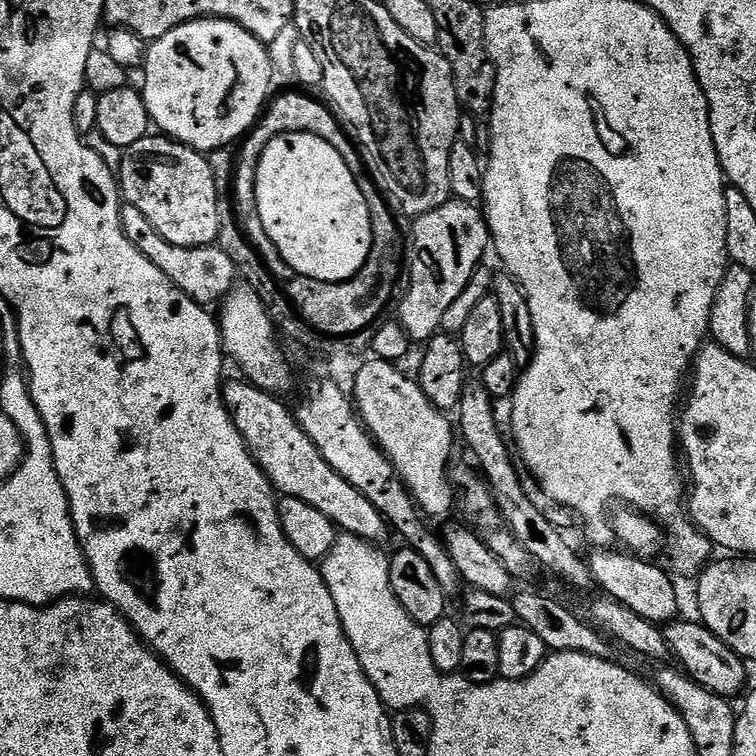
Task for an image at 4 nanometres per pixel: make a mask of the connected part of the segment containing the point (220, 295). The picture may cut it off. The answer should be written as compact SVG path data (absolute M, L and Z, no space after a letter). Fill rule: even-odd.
M125 203L121 207L120 218L126 238L134 242L137 250L146 258L150 258L150 262L154 262L154 266L158 266L158 270L162 270L162 274L170 278L174 287L182 290L182 294L189 296L194 303L205 306L219 305L237 283L236 264L220 249L220 246L206 248L174 246L157 234L154 226L146 222L146 214L142 214L142 210L138 210L138 206L133 204Z

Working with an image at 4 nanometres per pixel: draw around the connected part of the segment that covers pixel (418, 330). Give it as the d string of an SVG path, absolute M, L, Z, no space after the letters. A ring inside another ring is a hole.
M449 199L447 204L438 206L426 214L415 217L412 228L412 273L408 276L408 293L400 304L398 321L412 342L427 342L440 332L442 314L454 303L454 298L466 290L470 278L481 267L484 251L489 251L490 237L488 224L484 221L481 209L476 204L465 204L462 200Z

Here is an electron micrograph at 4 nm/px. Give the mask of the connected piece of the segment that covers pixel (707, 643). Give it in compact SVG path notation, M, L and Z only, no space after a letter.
M677 619L664 628L669 653L674 660L676 656L677 662L675 663L690 679L716 695L733 698L732 696L738 695L740 691L743 693L744 683L748 680L749 665L737 652L730 650L730 646L723 644L709 628L705 628L703 623L691 624L690 621L684 619Z

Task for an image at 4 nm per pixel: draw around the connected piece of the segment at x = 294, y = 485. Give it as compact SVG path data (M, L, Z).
M243 379L231 380L222 388L224 404L238 434L246 442L248 453L280 496L298 498L314 506L314 510L322 510L322 514L326 514L341 533L362 538L367 544L379 545L380 540L390 536L389 526L378 510L374 510L374 506L370 506L370 502L366 502L366 498L362 498L346 478L338 478L338 474L330 470L330 462L318 454L318 446L310 442L306 430L302 430L296 421L293 409L280 401L283 399Z

